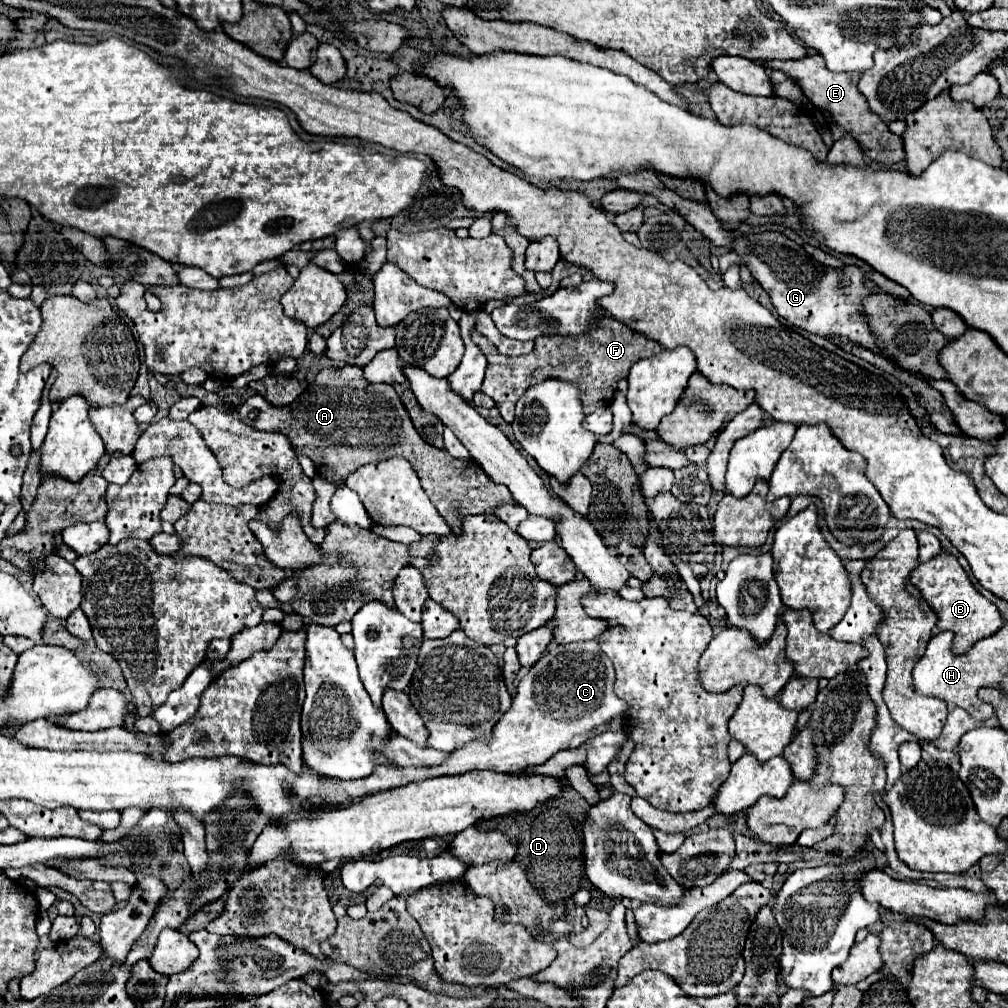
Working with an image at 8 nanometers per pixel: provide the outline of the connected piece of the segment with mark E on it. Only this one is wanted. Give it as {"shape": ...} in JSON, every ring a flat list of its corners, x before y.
{"shape":[[812,55,812,57,804,57,804,59,788,59,788,61,780,61,780,59,772,59,772,61,754,61,760,63,764,67,770,67,774,71,782,71,784,75,792,77,792,81,796,81,796,85,802,89,802,93,824,113,824,119,834,135,834,139,842,137,844,133,850,133,862,147,862,151,866,153,868,159,882,163,884,167,890,165,900,165,904,161,904,147,902,147,902,137,890,133,888,125,884,123,884,119,880,119,878,115,872,115,872,111,868,109,866,99,860,95,860,91,856,89,860,73,834,73,828,71,822,55]]}

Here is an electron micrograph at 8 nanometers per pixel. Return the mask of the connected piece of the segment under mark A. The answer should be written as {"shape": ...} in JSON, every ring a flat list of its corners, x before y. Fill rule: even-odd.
{"shape":[[358,365,320,371,316,381,292,405,262,407,252,427,284,433,294,447,314,461,316,471,336,487,344,485,344,479,362,465,390,457,408,459,422,481,422,489,456,535,462,533,464,517,480,513,496,515,494,511,500,505,514,501,508,487,494,483,474,459,456,459,444,449,426,443,414,429,394,387,366,381]]}

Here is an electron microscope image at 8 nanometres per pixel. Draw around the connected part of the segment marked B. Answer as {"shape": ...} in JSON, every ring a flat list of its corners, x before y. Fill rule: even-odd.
{"shape":[[942,549,938,555,934,555,930,561,920,563,910,573,910,581,922,591,922,597,932,605,932,609,938,613,938,625,936,629,950,629,954,631,954,653,964,653,970,645,976,641,994,635,1002,627,1002,617,996,611,996,605,990,603,986,597,980,595,980,591,970,583,970,577,958,563,958,559]]}

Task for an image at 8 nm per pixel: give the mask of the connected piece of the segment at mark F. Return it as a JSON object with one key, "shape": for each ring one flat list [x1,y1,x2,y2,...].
{"shape":[[602,317,600,323,594,325,588,335,582,335,576,339,562,337,562,335,538,337,534,351,528,355,516,357,516,359,502,355,488,341,488,337,484,337,476,327,472,329,470,335,472,335,472,341,482,349,482,353,488,359,488,371,486,371,486,379,482,383,482,391,496,401,500,415,508,423,514,419,514,405,520,399,520,395,524,395,524,391,528,387,532,387,532,383,540,383,548,377,574,381,580,387,580,397,582,397,586,413,598,409,598,407,606,407,614,399,618,381,628,377,630,367,636,361,640,361,644,357,652,357,662,349,662,345,658,341,632,331,630,327,626,327,624,323,620,323,612,317]]}

